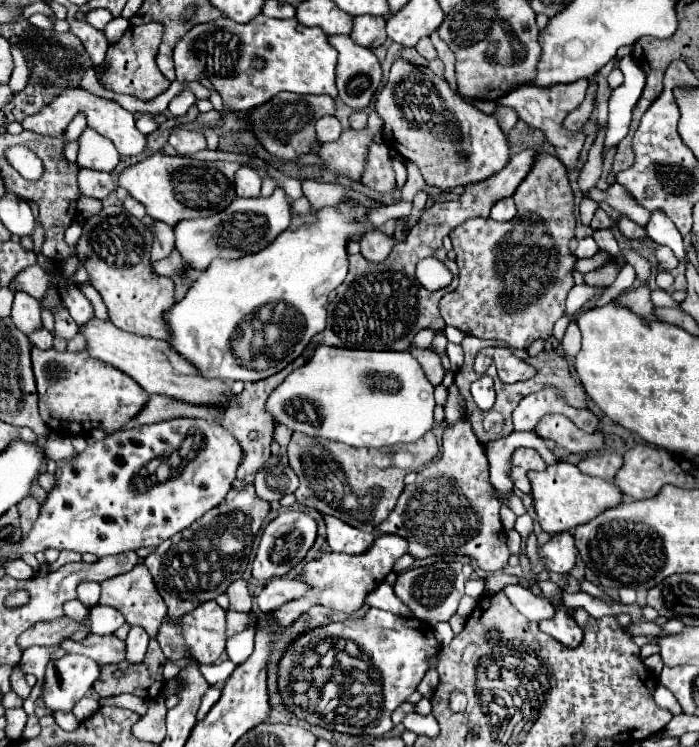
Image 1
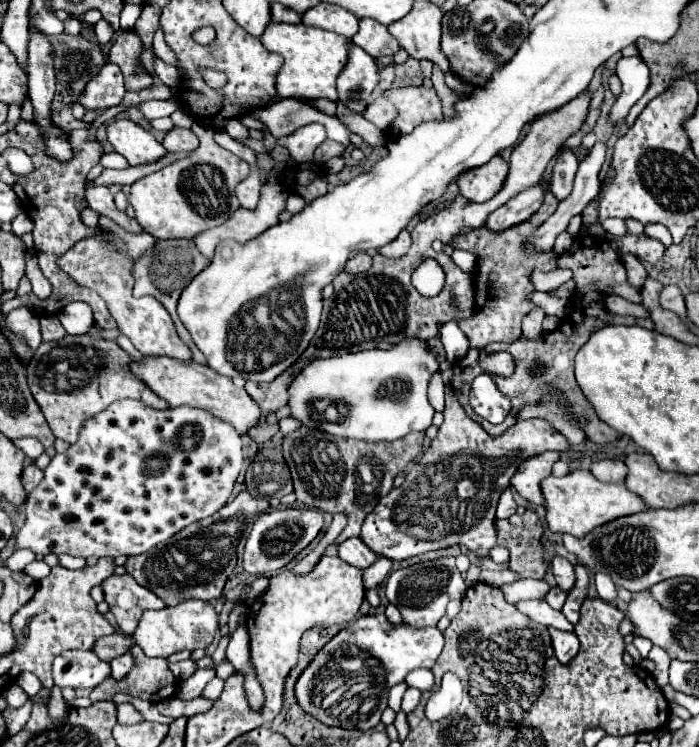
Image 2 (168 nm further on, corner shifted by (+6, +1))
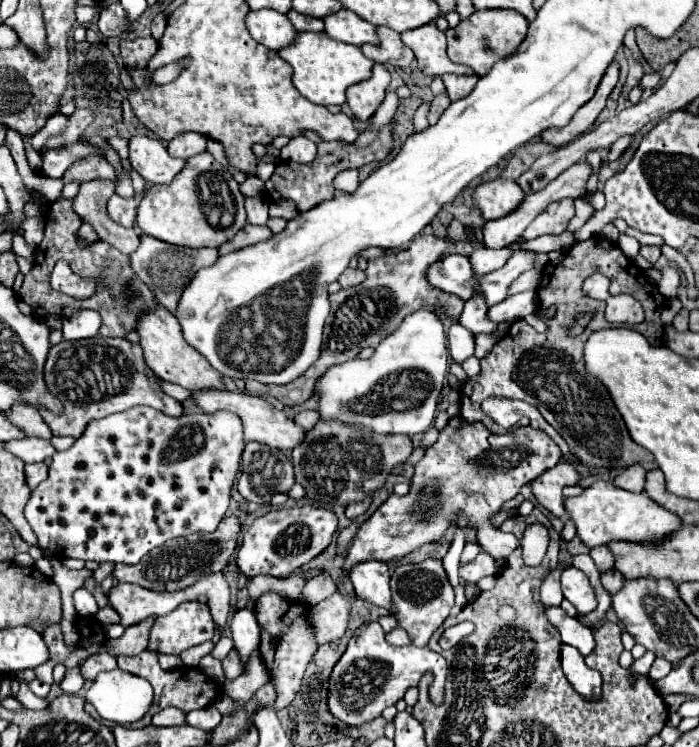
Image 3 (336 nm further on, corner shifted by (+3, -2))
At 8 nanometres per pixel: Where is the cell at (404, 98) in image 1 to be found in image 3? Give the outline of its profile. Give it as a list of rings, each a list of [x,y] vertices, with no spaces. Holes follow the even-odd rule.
[[[490,180],[474,188],[474,204],[486,220],[498,220],[500,216],[508,216],[510,212],[514,212],[514,208],[518,208],[518,204],[522,204],[522,196],[524,192],[514,180]]]

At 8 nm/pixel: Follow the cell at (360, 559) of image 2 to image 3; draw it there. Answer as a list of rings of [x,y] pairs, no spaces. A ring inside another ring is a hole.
[[[370,560],[356,564],[350,572],[350,580],[354,586],[354,594],[360,600],[386,608],[390,614],[394,612],[392,594],[390,594],[390,572],[384,562]]]

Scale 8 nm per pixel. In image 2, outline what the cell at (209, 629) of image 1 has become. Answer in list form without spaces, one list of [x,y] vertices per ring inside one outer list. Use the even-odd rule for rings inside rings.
[[[191,599],[175,607],[163,607],[159,611],[145,611],[133,637],[147,657],[169,657],[183,649],[187,651],[209,649],[217,631],[219,631],[219,617],[217,617],[215,607],[207,601]]]

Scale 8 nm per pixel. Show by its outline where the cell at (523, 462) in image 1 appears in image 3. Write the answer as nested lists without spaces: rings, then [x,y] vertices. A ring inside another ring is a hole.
[[[562,460],[558,462],[554,468],[550,468],[548,472],[544,472],[542,476],[538,476],[530,488],[536,496],[536,500],[546,508],[550,510],[554,516],[562,518],[566,514],[566,508],[564,508],[564,496],[562,496],[562,488],[566,486],[576,486],[580,482],[580,476],[576,472],[576,468]]]

